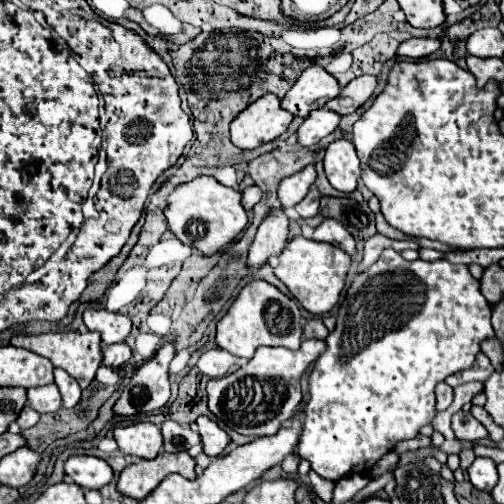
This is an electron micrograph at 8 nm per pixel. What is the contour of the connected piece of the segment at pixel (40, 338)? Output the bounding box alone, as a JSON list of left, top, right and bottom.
[12,332,102,388]

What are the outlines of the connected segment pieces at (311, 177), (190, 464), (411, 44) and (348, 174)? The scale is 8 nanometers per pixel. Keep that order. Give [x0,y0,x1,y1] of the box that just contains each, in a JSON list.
[[278,164,316,208],[118,452,196,500],[396,38,440,58],[324,140,360,192]]

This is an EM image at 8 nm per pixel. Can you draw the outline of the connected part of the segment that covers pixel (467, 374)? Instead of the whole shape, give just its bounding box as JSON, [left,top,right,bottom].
[454,354,494,384]

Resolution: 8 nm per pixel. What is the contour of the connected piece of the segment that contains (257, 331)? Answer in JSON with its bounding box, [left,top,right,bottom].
[216,280,302,358]

